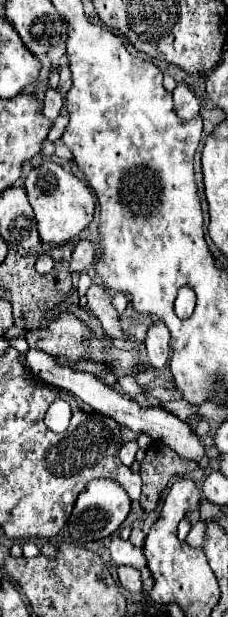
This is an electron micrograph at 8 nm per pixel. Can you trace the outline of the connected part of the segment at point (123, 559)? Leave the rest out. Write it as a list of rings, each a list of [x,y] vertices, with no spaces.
[[[115,536],[115,538],[111,540],[109,550],[116,565],[129,565],[137,569],[142,569],[147,566],[143,549],[133,546],[131,542],[121,540],[119,536]]]

